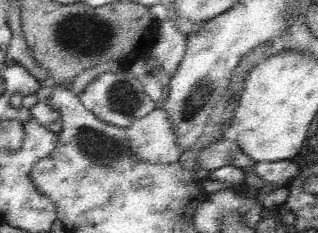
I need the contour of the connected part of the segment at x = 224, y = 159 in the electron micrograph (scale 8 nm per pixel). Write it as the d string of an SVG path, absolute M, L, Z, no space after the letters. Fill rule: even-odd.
M221 138L209 144L199 151L197 155L201 174L204 170L213 171L220 167L233 165L245 171L254 171L255 162L245 155L238 143L233 140Z

